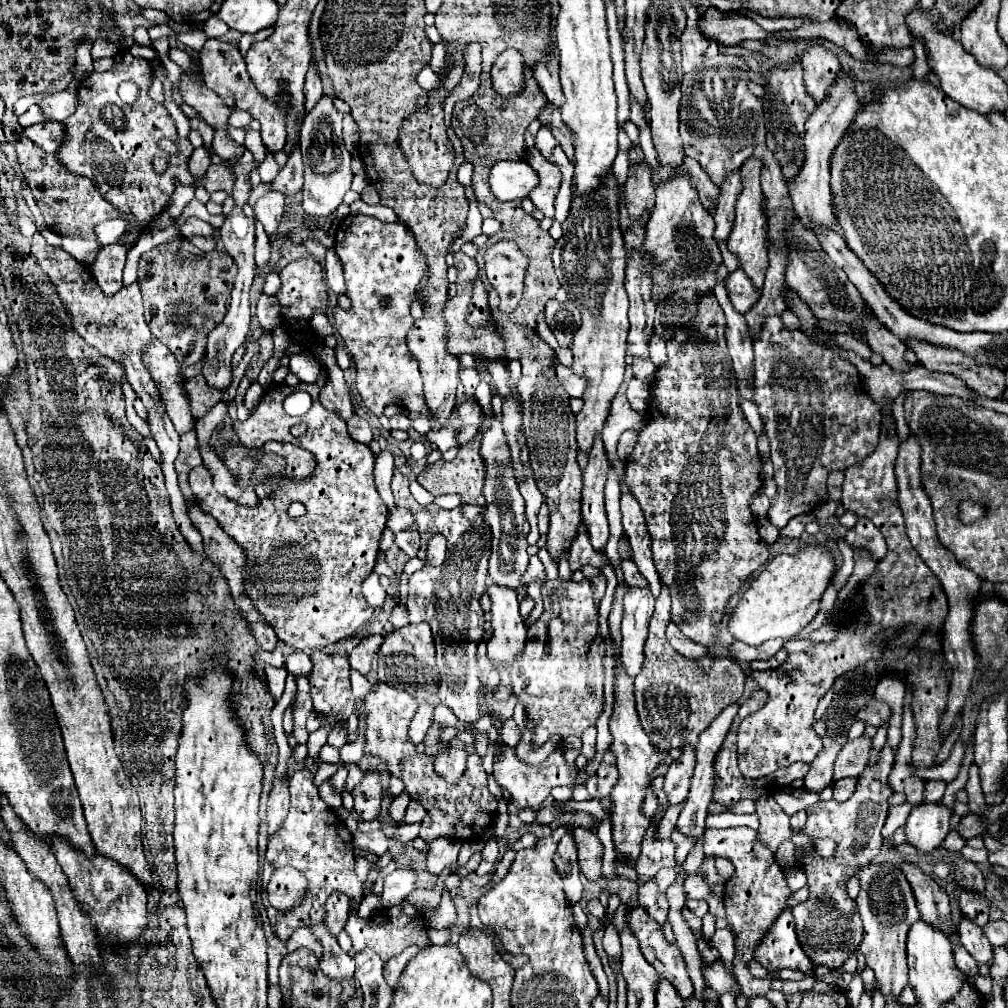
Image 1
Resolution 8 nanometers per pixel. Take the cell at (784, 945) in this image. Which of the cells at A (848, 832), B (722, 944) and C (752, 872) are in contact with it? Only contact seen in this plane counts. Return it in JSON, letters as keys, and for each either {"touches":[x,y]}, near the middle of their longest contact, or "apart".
{"A":{"touches":[798,939]},"B":"apart","C":{"touches":[768,931]}}

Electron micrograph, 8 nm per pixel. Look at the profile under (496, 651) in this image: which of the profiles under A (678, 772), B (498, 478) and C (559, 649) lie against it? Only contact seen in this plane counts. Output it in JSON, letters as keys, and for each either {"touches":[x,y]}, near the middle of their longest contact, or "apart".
{"A":"apart","B":{"touches":[502,586]},"C":{"touches":[521,650]}}

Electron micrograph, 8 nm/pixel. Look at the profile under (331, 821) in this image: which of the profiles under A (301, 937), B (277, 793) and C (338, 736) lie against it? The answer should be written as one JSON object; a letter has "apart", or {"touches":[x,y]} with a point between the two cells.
{"A":{"touches":[313,935]},"B":{"touches":[288,807]},"C":"apart"}

